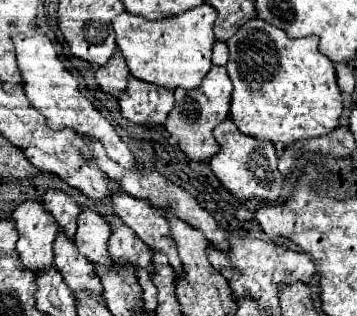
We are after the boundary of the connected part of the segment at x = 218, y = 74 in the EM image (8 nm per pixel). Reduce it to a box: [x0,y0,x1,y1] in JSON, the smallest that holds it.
[165,66,233,162]

